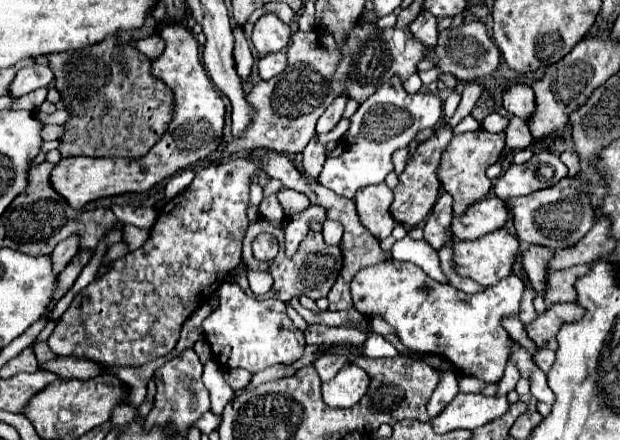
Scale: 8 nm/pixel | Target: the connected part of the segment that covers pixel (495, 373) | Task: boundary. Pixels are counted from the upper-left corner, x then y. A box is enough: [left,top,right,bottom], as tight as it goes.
[352,259,524,383]

